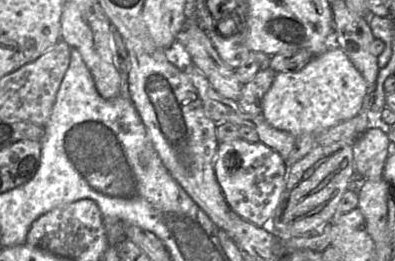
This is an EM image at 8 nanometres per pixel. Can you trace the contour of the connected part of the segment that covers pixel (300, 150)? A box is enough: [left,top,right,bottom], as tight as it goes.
[262,46,368,164]

